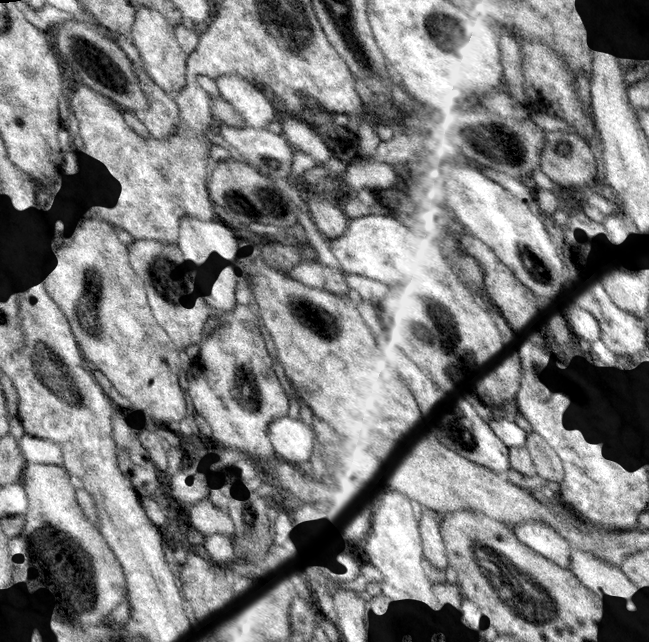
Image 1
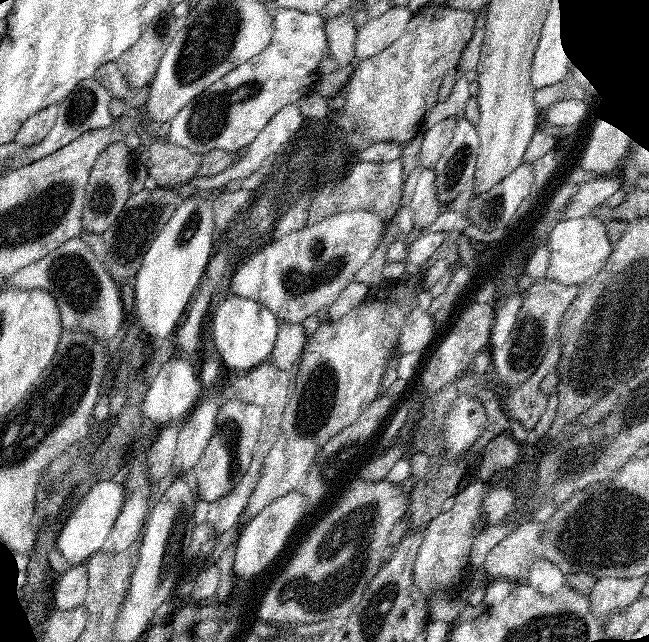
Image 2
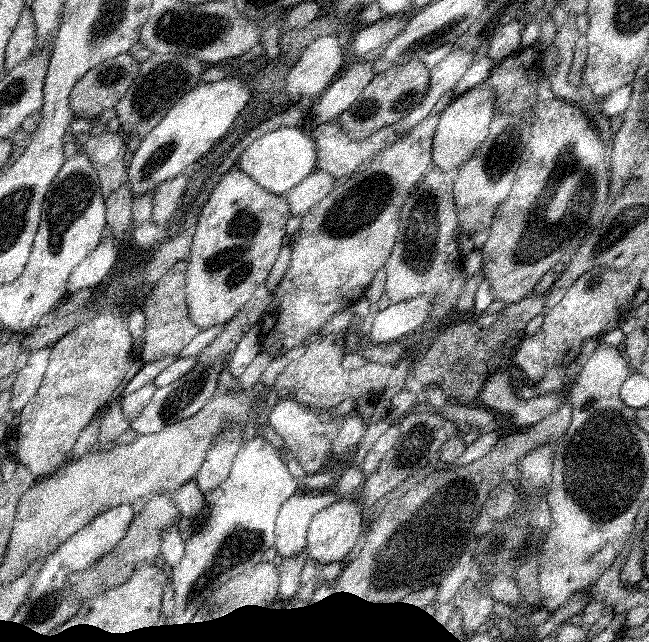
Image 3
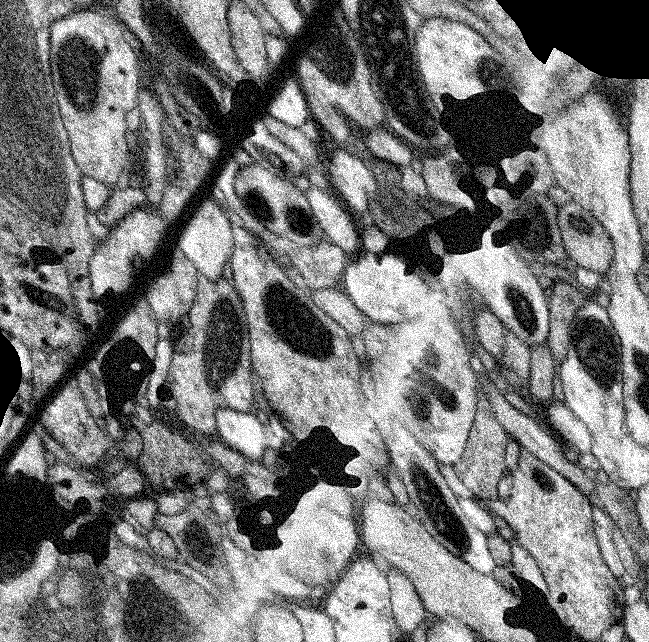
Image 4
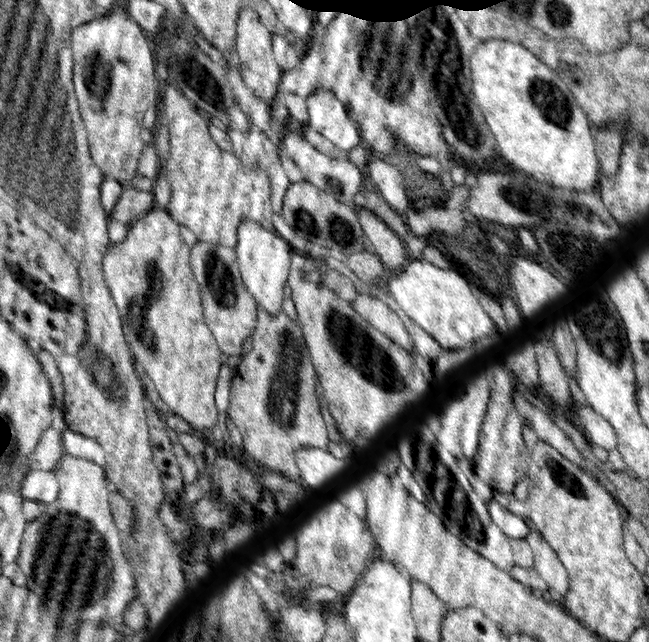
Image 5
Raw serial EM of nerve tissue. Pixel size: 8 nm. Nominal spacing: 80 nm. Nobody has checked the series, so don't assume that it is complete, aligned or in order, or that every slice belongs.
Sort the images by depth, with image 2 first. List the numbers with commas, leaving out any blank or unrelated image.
2, 3, 4, 5, 1

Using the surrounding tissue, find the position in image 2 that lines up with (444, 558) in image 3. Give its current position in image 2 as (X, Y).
(640, 344)

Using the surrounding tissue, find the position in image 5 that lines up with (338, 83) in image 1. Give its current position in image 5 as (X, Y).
(427, 128)

